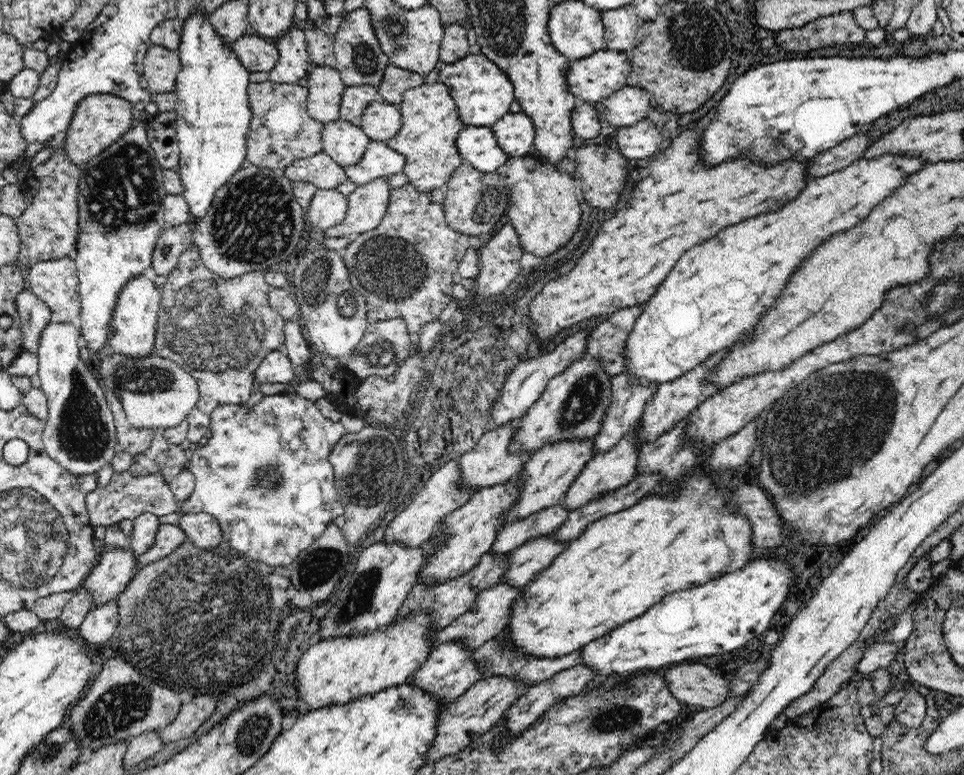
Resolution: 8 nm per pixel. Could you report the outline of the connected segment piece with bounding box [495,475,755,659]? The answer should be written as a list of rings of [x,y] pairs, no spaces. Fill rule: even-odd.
[[[692,475],[686,480],[682,480],[682,485],[678,492],[674,494],[664,494],[664,496],[651,493],[639,500],[634,506],[626,510],[607,514],[600,520],[593,522],[588,528],[574,540],[571,540],[565,550],[558,554],[557,558],[548,568],[539,572],[539,574],[529,583],[522,587],[521,594],[512,602],[511,614],[508,623],[500,635],[496,635],[496,639],[500,641],[500,645],[504,645],[504,649],[512,649],[516,653],[522,653],[526,657],[555,659],[574,651],[580,651],[593,640],[602,638],[604,635],[624,626],[630,620],[636,619],[638,616],[644,615],[650,611],[652,606],[664,600],[666,596],[687,590],[689,588],[700,587],[712,580],[716,580],[719,576],[724,576],[729,572],[741,570],[748,563],[749,558],[753,557],[754,545],[752,545],[752,531],[748,526],[748,519],[744,519],[744,515],[740,513],[732,513],[730,509],[726,509],[724,503],[724,494],[718,486],[714,486],[714,482],[706,475]]]

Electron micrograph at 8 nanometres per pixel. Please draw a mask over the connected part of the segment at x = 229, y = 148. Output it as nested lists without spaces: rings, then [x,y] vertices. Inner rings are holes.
[[[192,12],[186,20],[183,21],[181,40],[178,48],[178,52],[181,60],[181,70],[177,74],[175,91],[178,100],[176,100],[175,114],[177,115],[177,130],[178,130],[178,145],[180,146],[179,154],[179,168],[177,171],[180,173],[181,181],[184,187],[183,197],[186,199],[186,203],[189,205],[189,212],[192,219],[202,220],[206,216],[206,210],[212,208],[214,204],[214,197],[216,191],[222,188],[235,174],[237,170],[242,168],[244,160],[248,156],[248,134],[250,134],[250,124],[252,120],[252,102],[250,101],[250,95],[248,95],[248,86],[251,84],[249,77],[251,72],[244,66],[239,59],[239,56],[235,52],[234,42],[231,40],[224,40],[223,36],[216,32],[215,26],[211,23],[212,12]]]

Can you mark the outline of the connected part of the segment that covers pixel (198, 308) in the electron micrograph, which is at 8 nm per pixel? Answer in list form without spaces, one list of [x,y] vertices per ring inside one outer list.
[[[195,244],[187,248],[178,259],[177,267],[169,275],[161,290],[161,307],[155,334],[155,354],[172,359],[190,371],[199,383],[199,401],[186,417],[189,429],[187,438],[198,443],[210,430],[211,414],[223,404],[245,404],[250,398],[255,370],[270,352],[282,350],[285,341],[285,320],[269,303],[271,288],[263,271],[252,271],[242,276],[226,279],[206,268],[201,250]]]

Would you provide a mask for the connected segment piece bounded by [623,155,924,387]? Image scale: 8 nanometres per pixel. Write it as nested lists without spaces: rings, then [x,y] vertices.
[[[884,155],[866,160],[856,159],[841,171],[812,179],[794,200],[777,212],[770,212],[744,220],[720,230],[714,238],[702,246],[694,246],[680,256],[672,272],[658,284],[656,292],[642,306],[642,314],[636,318],[626,342],[624,342],[624,373],[630,385],[646,383],[661,385],[680,378],[686,371],[710,360],[716,352],[727,350],[748,328],[752,328],[760,314],[772,306],[772,300],[780,294],[788,276],[826,238],[844,232],[864,220],[874,206],[890,196],[909,176],[924,165],[922,159],[912,155]]]

